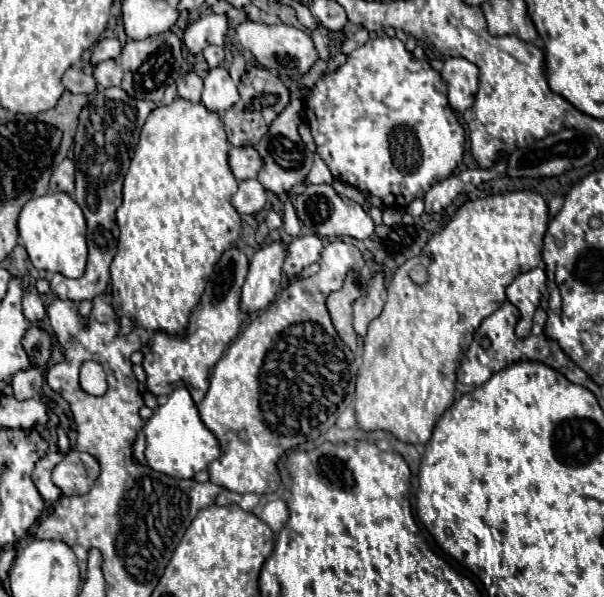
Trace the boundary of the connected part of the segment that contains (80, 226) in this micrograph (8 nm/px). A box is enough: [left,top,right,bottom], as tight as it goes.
[19,191,87,277]

